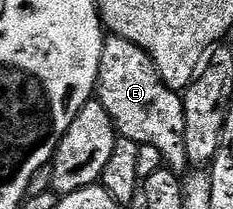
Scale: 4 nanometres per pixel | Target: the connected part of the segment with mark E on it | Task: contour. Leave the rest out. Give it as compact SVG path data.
M110 37L103 42L98 66L96 98L108 109L114 130L123 139L152 145L162 154L162 161L171 171L185 172L188 167L184 149L184 109L179 92L173 91L156 73L156 65L132 41Z

